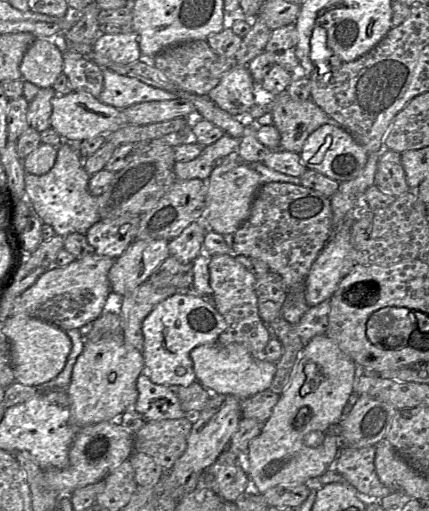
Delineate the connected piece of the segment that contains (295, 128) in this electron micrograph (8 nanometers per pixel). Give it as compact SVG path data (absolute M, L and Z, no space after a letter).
M287 93L264 94L264 97L270 99L273 124L280 134L278 149L300 153L309 134L321 125L333 122L311 99L295 101Z

